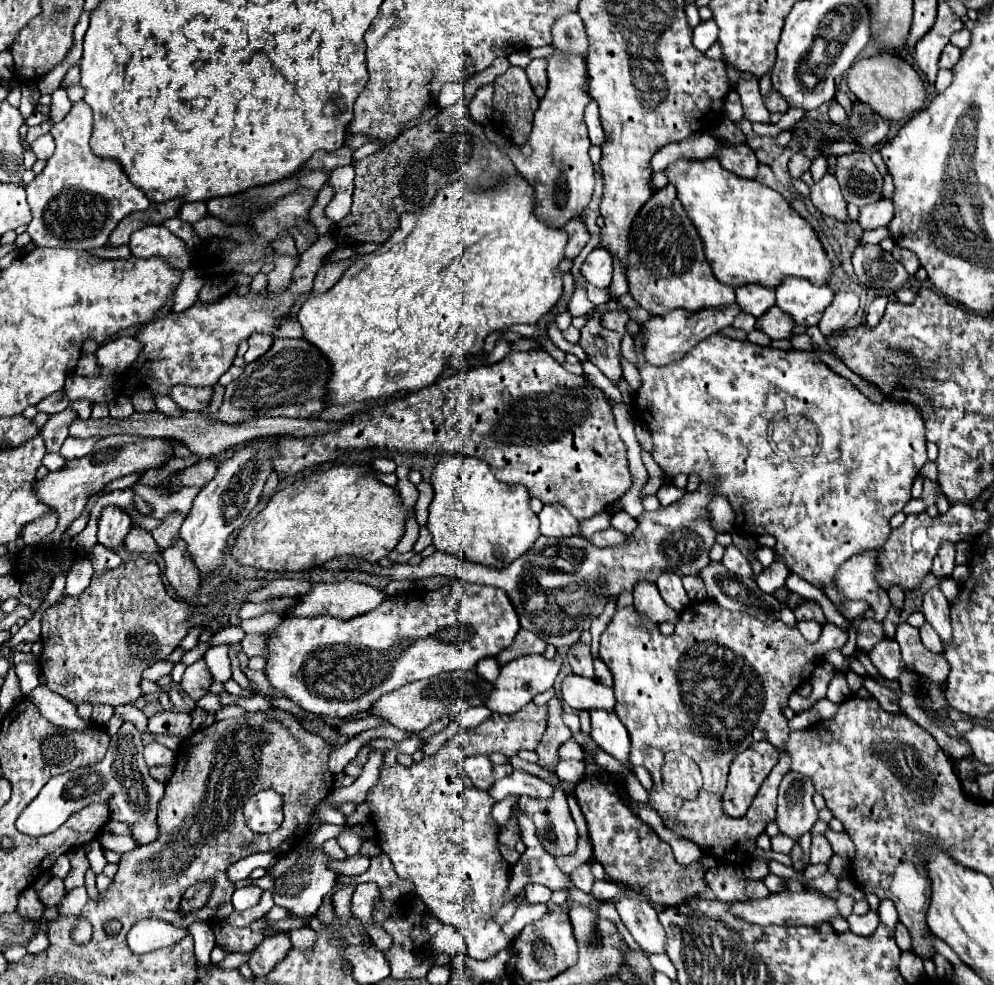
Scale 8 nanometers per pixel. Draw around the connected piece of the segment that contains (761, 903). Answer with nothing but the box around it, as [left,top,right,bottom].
[732,891,840,925]

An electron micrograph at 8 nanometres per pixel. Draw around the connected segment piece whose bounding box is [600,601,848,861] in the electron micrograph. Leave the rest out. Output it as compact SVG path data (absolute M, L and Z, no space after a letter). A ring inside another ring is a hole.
M714 601L696 603L694 617L680 617L676 623L676 631L672 635L662 635L658 623L638 613L634 605L618 607L606 631L602 633L600 655L614 677L613 688L617 700L614 710L632 739L630 761L632 765L642 765L650 771L654 779L654 787L650 791L650 805L662 815L662 821L682 823L686 827L684 837L698 843L706 855L712 855L716 859L726 861L724 857L730 849L738 849L748 855L756 845L756 837L764 833L768 821L776 819L778 785L782 777L790 771L790 755L784 751L790 731L788 721L782 717L782 709L788 705L788 697L802 685L802 681L806 683L812 677L824 655L830 649L844 647L846 641L848 633L840 631L832 623L824 625L816 643L810 643L802 637L796 625L786 625L784 621L766 625L756 617L748 617L748 613L720 609L720 605L716 605ZM756 741L770 741L778 749L782 747L782 755L772 771L772 783L770 789L764 791L764 799L754 799L744 817L730 819L720 809L720 795L726 787L728 763L734 759L736 753ZM672 749L680 749L700 765L700 771L704 775L704 787L700 789L696 801L672 797L662 789L660 765L664 753Z

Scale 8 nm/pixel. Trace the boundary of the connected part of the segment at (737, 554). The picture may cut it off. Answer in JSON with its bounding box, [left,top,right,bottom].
[722,545,754,577]

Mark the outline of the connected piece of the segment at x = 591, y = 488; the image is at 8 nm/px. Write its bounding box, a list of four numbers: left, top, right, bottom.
[274,349,634,519]

